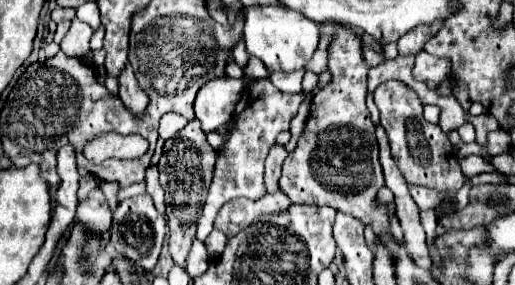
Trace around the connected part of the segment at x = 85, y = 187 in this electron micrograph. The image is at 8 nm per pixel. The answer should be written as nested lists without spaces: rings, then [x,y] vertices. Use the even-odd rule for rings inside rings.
[[[87,175],[81,177],[80,186],[77,191],[77,196],[79,196],[79,200],[83,200],[93,188],[97,188],[97,178],[94,175]]]

